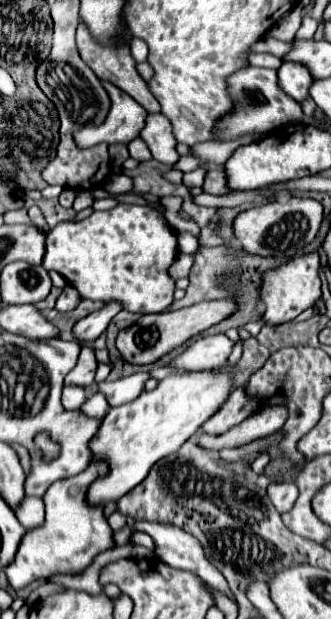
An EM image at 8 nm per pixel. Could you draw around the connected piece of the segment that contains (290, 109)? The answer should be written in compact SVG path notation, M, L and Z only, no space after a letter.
M249 66L241 72L235 72L229 78L229 92L231 98L235 102L235 108L229 116L225 116L219 126L217 126L217 134L223 140L237 140L243 134L251 134L251 132L267 132L267 130L275 130L281 128L285 124L303 123L312 125L313 118L305 116L301 106L297 102L293 102L291 96L287 96L277 80L277 70L265 70L265 68L255 68Z

